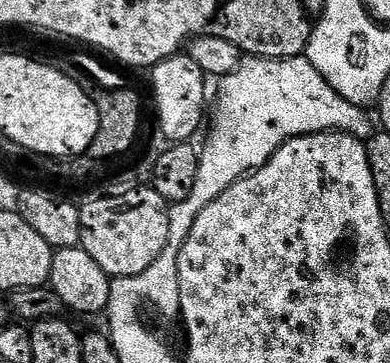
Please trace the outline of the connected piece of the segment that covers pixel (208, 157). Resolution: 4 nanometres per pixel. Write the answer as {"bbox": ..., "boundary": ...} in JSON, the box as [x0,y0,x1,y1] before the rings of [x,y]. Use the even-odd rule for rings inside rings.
{"bbox":[157,56,372,303],"boundary":[[[248,56],[240,64],[237,71],[222,78],[218,82],[219,94],[214,94],[215,118],[211,121],[211,130],[207,133],[207,142],[201,145],[199,154],[199,170],[197,184],[189,194],[189,199],[176,201],[167,210],[169,215],[169,239],[165,243],[165,251],[157,255],[159,261],[167,261],[167,271],[171,271],[171,301],[181,303],[181,283],[179,282],[179,260],[181,247],[185,247],[185,239],[189,239],[189,231],[193,231],[193,223],[197,223],[197,215],[209,207],[217,198],[222,197],[226,189],[236,185],[245,176],[248,176],[266,164],[279,148],[295,137],[309,137],[315,133],[344,133],[352,137],[367,139],[372,136],[371,121],[366,117],[360,106],[349,103],[345,98],[336,95],[323,76],[307,62],[306,56],[273,57]]]}

